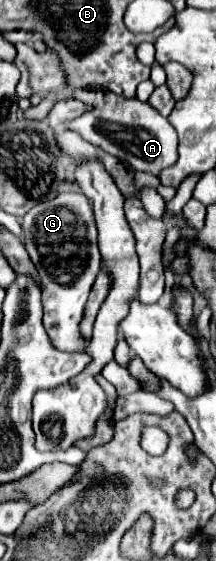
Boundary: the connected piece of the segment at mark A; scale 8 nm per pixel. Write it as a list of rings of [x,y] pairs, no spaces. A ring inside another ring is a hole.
[[[101,88],[89,90],[89,100],[85,98],[85,102],[93,104],[95,110],[91,110],[91,114],[83,114],[71,122],[65,122],[63,124],[65,130],[79,132],[79,136],[85,138],[89,144],[119,158],[137,172],[151,172],[157,176],[161,174],[161,170],[175,164],[177,152],[175,128],[169,126],[167,118],[163,118],[153,106],[137,98],[125,98],[121,94],[113,94]]]

